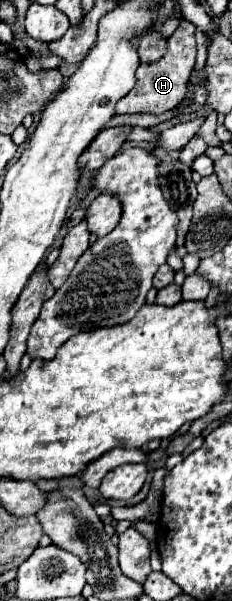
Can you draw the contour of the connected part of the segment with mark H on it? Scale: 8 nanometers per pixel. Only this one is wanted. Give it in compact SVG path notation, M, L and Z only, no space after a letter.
M181 20L179 28L173 36L167 38L167 54L151 64L141 64L137 68L137 84L135 88L117 102L117 114L131 114L131 112L145 112L145 114L163 114L179 102L185 100L187 94L187 80L195 66L197 42L195 42L195 26L187 20Z

